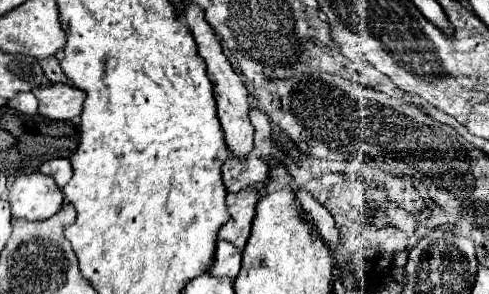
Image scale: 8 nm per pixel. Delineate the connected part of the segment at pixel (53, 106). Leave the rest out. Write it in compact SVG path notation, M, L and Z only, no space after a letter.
M52 83L32 91L40 99L40 115L58 121L70 121L82 113L86 93L68 83Z

